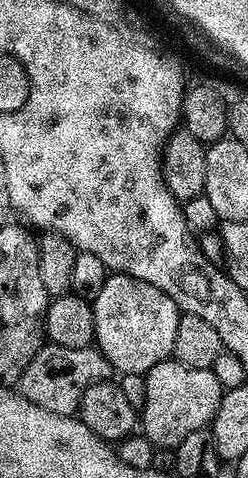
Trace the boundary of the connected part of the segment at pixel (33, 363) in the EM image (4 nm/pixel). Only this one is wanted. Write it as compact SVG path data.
M46 342L31 357L19 380L19 394L27 401L51 413L76 416L81 410L83 393L93 383L104 383L114 374L114 367L105 360L96 346L67 349L63 345Z

